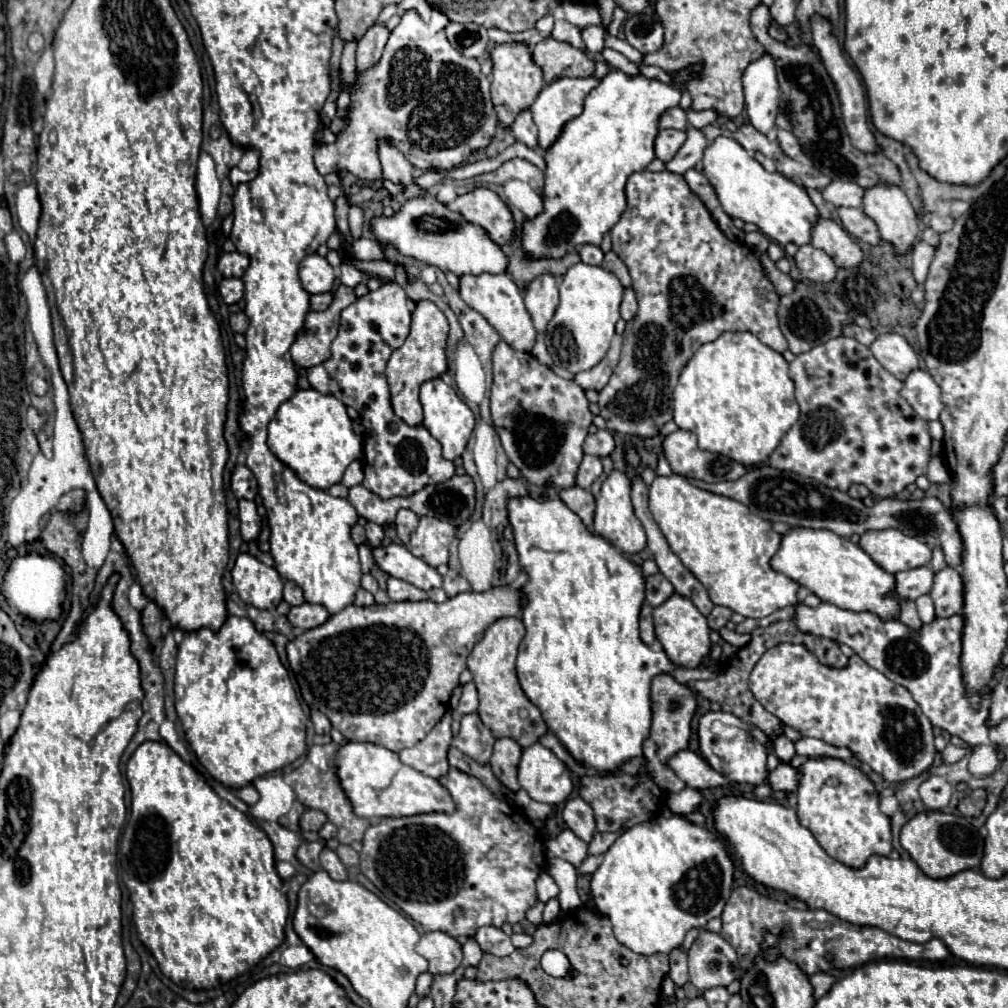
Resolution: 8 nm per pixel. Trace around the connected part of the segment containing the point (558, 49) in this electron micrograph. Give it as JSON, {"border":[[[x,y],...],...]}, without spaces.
{"border":[[[545,38],[533,46],[533,60],[543,70],[545,82],[557,78],[585,78],[593,74],[593,60],[567,42]]]}

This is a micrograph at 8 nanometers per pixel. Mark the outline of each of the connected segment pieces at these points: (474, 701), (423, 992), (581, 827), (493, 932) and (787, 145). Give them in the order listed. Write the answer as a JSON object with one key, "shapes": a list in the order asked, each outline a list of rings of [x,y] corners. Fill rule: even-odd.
{"shapes":[[[[473,682],[465,684],[463,686],[463,696],[459,700],[459,706],[457,706],[457,714],[471,714],[471,712],[477,712],[477,706],[479,706],[479,698],[477,698],[477,688]]],[[[425,972],[425,974],[421,974],[419,978],[417,978],[417,996],[419,998],[425,998],[425,996],[429,996],[429,988],[431,988],[431,982],[433,982],[433,976],[429,974],[429,972]]],[[[573,796],[565,802],[563,810],[563,820],[565,824],[585,842],[591,842],[593,834],[595,834],[595,818],[593,818],[593,812],[591,812],[591,806],[579,798],[579,796]]],[[[481,926],[473,938],[483,952],[489,952],[493,956],[509,956],[515,950],[509,936],[495,926]]],[[[777,126],[777,140],[779,140],[781,150],[783,150],[787,156],[795,158],[795,156],[801,152],[801,148],[799,148],[799,144],[797,144],[795,136],[791,136],[791,132],[789,132],[789,130],[783,130],[783,128],[779,128],[779,126]]]]}

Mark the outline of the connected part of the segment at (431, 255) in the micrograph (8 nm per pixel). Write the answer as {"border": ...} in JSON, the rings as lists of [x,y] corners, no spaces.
{"border":[[[415,198],[401,206],[391,218],[375,216],[371,218],[371,232],[381,244],[391,244],[403,256],[415,258],[421,264],[433,264],[443,272],[463,274],[503,274],[507,268],[507,258],[501,248],[475,224],[467,224],[457,212],[451,212],[437,198]]]}

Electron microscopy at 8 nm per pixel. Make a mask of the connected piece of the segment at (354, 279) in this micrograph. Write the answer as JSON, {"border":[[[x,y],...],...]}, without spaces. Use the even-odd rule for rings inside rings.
{"border":[[[341,264],[341,282],[349,288],[355,288],[359,282],[361,282],[361,272],[353,266],[353,264]]]}

